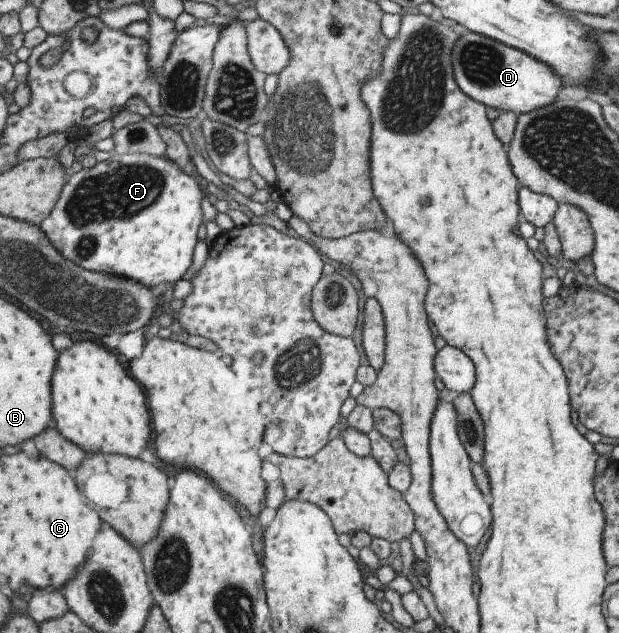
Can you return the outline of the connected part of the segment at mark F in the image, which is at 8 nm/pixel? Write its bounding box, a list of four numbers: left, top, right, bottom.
[40,153,205,289]

